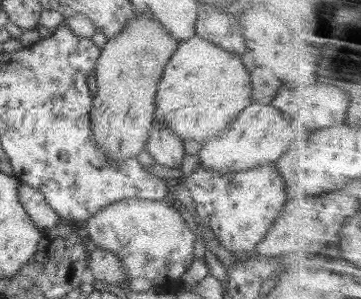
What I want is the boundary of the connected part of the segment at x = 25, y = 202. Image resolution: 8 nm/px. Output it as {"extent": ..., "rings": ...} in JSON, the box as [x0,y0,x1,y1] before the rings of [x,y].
{"extent":[18,182,60,231],"rings":[[[19,182],[18,194],[23,209],[31,217],[31,220],[40,228],[41,231],[48,230],[60,222],[60,216],[55,212],[41,192],[30,188]]]}

